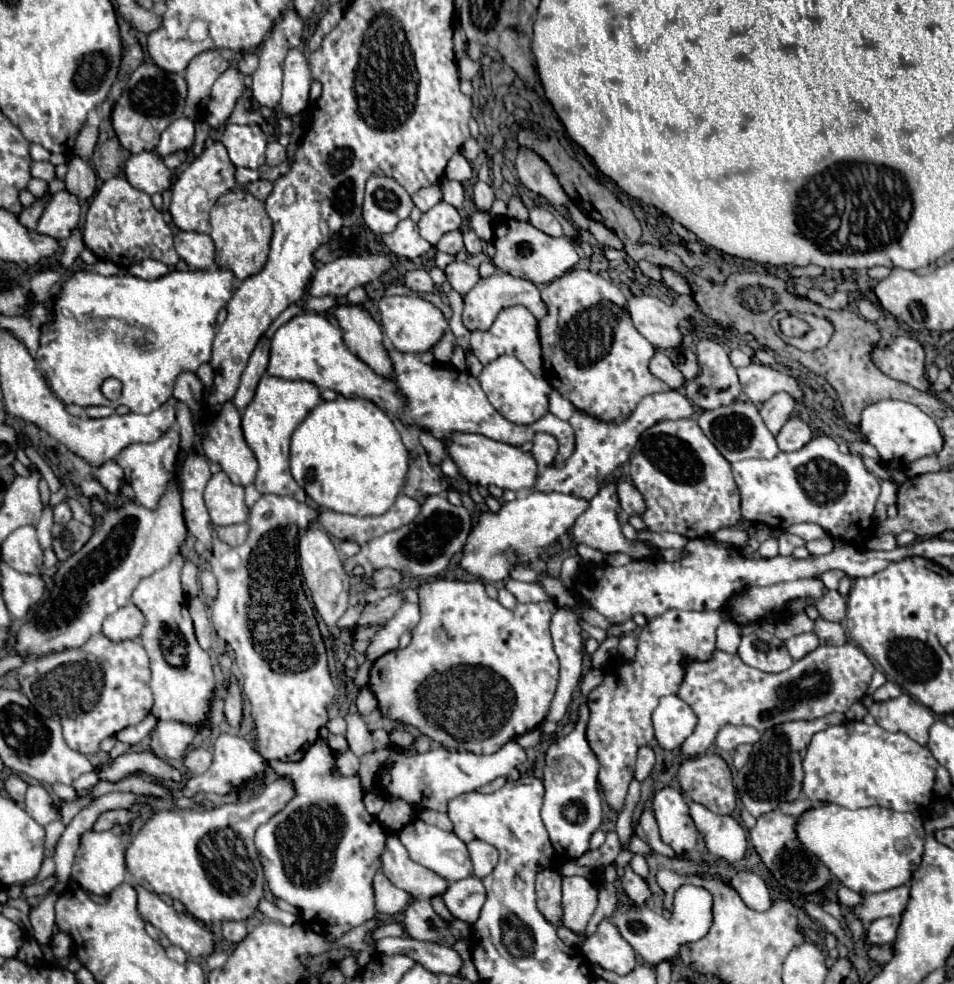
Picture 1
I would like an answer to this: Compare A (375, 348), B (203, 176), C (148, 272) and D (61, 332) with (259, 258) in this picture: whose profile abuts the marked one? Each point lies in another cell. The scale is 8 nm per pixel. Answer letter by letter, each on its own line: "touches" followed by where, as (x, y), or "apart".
A: apart
B: touches (214, 206)
C: apart
D: touches (227, 270)

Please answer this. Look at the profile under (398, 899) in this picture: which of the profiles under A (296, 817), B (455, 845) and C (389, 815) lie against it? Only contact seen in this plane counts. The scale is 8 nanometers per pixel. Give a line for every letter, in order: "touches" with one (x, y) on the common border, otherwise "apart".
A: touches (373, 892)
B: apart
C: apart

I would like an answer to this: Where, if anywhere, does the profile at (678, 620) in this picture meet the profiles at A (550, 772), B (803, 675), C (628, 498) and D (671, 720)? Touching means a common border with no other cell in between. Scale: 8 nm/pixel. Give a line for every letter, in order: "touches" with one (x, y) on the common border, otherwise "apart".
A: touches (594, 754)
B: touches (684, 670)
C: apart
D: touches (654, 710)

